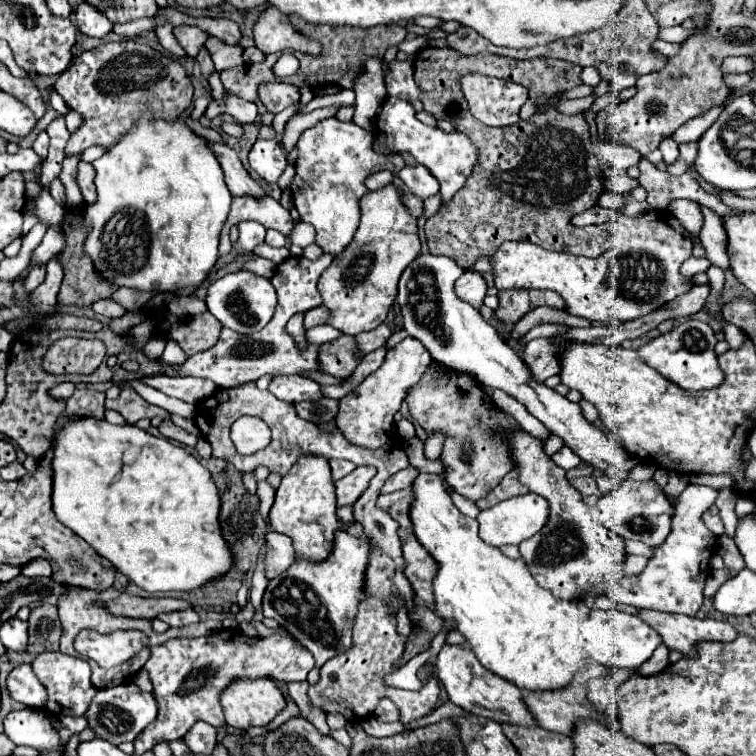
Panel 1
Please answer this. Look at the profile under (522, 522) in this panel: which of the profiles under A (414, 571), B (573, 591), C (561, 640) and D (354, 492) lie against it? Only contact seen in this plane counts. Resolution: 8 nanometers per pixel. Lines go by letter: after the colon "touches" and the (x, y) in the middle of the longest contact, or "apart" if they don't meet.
A: apart
B: touches (548, 518)
C: touches (481, 537)
D: apart

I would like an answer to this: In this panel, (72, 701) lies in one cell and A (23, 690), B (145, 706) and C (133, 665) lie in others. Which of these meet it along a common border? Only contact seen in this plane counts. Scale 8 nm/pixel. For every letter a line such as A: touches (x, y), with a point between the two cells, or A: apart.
A: touches (41, 684)
B: touches (90, 702)
C: touches (90, 678)

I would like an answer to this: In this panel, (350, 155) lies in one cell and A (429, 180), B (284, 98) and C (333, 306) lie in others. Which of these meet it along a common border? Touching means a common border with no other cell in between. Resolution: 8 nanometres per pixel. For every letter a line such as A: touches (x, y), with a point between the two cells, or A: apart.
A: touches (407, 185)
B: apart
C: touches (357, 227)

